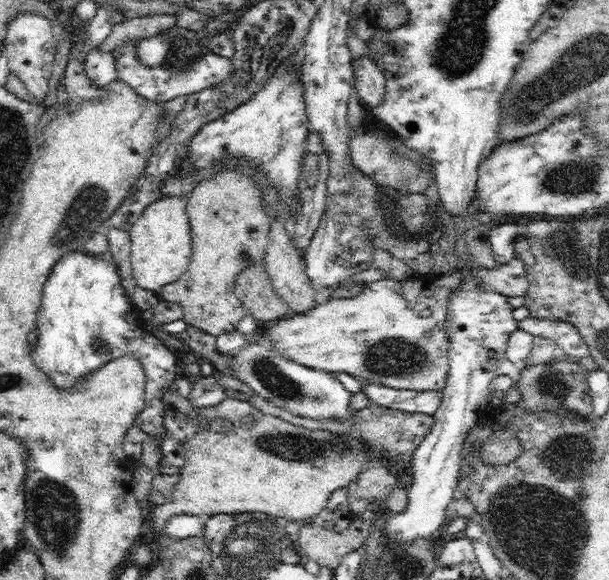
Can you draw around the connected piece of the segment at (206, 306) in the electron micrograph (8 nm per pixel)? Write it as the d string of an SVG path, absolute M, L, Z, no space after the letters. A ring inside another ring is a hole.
M222 167L221 171L217 170L211 179L203 179L187 197L186 212L189 216L192 237L189 267L175 283L163 285L158 294L160 299L177 302L183 308L183 319L189 325L202 329L215 337L225 331L235 331L237 323L246 315L242 301L234 293L235 277L243 269L247 269L251 263L257 261L263 263L265 249L269 245L270 221L272 220L263 205L263 190L260 186L262 180L256 173L249 169L239 173L235 168L224 170Z

